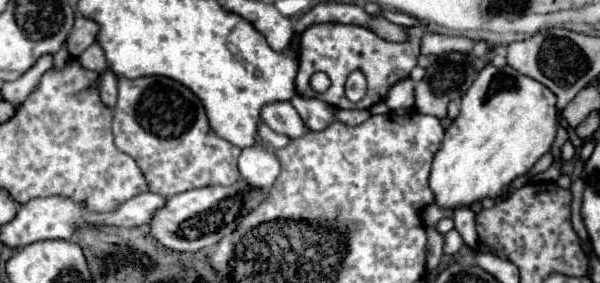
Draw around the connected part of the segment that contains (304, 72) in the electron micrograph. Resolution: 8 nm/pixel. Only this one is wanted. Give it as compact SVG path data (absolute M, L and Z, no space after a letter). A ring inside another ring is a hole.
M322 23L322 25L312 25L300 35L300 45L298 45L298 75L296 75L296 93L302 97L320 97L328 105L334 105L338 109L370 109L378 101L382 101L392 85L398 81L410 77L410 71L418 65L418 33L424 33L420 27L410 27L410 41L398 45L390 41L382 41L380 37L374 37L368 29L354 27L354 25L340 25L340 23ZM362 69L362 73L368 77L368 93L362 101L352 103L344 95L344 81L346 77L354 71ZM322 71L330 77L332 85L326 93L318 95L310 87L310 77L312 73Z

